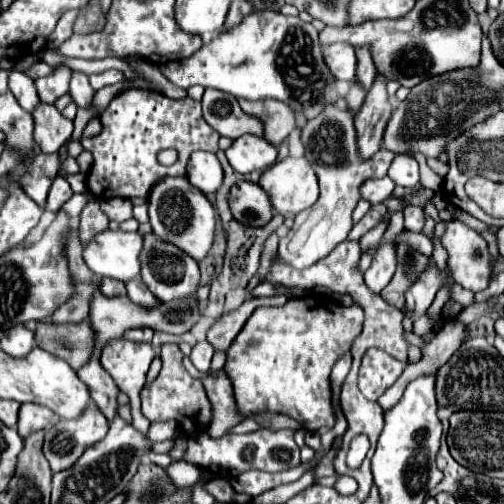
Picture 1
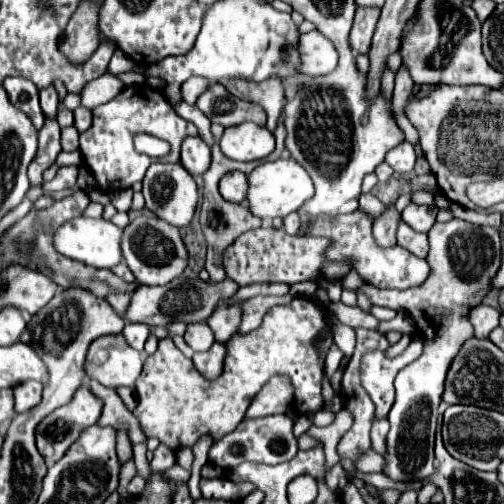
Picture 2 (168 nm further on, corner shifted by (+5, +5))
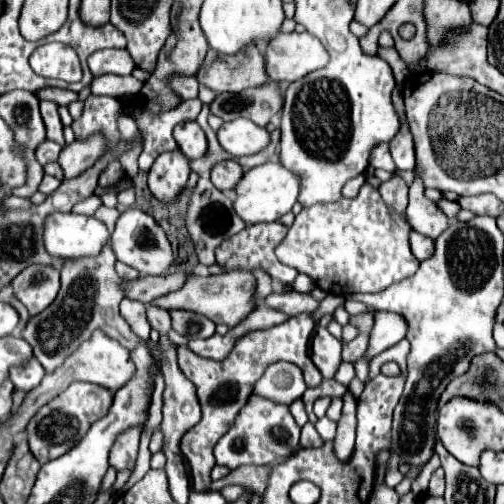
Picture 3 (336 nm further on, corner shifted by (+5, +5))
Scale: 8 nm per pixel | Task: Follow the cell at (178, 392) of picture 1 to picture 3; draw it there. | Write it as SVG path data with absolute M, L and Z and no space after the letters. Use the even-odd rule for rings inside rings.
M304 312L304 314L292 316L286 322L276 324L268 330L258 330L258 332L246 334L234 346L230 356L222 362L200 358L188 346L178 346L180 370L196 386L200 406L202 406L202 420L186 432L186 436L182 438L182 444L180 444L182 454L184 454L184 458L190 466L194 490L202 492L202 490L206 490L206 484L212 482L210 480L210 470L216 464L212 448L230 430L230 426L234 424L238 412L248 402L254 384L260 380L264 370L272 362L286 360L286 362L296 364L304 372L304 382L306 382L308 388L316 388L316 386L322 384L322 374L318 372L318 368L314 366L314 362L310 360L310 354L308 354L308 342L310 342L312 332L314 332L314 318L312 318L312 314Z

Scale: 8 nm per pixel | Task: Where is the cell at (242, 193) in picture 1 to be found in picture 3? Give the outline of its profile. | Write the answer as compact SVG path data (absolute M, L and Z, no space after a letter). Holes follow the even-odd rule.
M228 160L228 162L222 162L222 164L216 164L212 168L212 180L214 180L214 186L222 188L222 190L234 190L238 180L244 176L244 170L238 162L234 160Z

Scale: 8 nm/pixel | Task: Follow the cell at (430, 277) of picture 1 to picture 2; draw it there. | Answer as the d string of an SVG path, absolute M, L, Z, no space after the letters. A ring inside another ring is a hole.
M354 210L352 214L346 214L346 216L336 216L334 220L326 220L326 216L318 216L318 220L310 224L306 234L328 238L330 248L326 248L326 260L328 262L350 260L352 270L356 270L368 284L376 288L406 290L410 286L422 284L430 274L428 262L422 258L416 258L402 246L390 246L390 248L378 246L372 236L372 218L362 210Z

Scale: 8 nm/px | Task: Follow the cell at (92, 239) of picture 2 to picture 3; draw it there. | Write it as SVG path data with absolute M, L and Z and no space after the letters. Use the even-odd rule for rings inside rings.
M74 212L52 214L46 218L44 244L50 256L76 260L98 256L110 244L110 232L104 222Z

